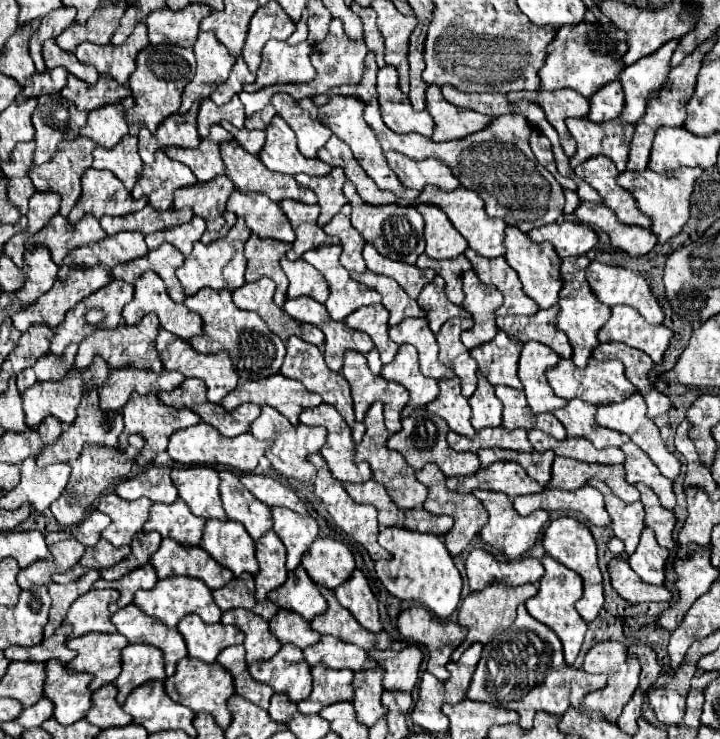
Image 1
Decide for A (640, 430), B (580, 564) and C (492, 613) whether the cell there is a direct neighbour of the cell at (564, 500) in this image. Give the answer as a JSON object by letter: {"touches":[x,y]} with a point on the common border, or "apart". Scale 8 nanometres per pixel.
{"A":"apart","B":{"touches":[576,517]},"C":"apart"}

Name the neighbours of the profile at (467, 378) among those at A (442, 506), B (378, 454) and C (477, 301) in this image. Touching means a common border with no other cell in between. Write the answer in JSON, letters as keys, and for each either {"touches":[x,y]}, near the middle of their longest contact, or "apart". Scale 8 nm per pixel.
{"A":"apart","B":"apart","C":{"touches":[462,342]}}

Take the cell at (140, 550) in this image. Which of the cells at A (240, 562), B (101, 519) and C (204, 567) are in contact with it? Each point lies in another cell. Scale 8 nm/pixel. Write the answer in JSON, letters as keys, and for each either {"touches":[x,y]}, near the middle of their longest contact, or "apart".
{"A":"apart","B":"apart","C":{"touches":[156,550]}}

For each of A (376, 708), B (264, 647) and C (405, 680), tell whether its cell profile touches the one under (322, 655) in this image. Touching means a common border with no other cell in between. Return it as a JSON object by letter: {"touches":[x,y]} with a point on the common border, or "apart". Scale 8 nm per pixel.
{"A":{"touches":[364,669]},"B":"apart","C":{"touches":[371,658]}}

